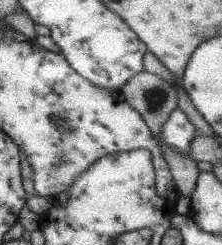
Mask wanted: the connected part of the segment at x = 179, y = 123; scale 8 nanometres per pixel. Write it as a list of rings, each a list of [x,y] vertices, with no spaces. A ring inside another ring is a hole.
[[[179,108],[173,110],[169,118],[162,124],[160,140],[166,142],[168,146],[179,154],[189,154],[191,139],[195,138],[197,130],[189,117]]]

